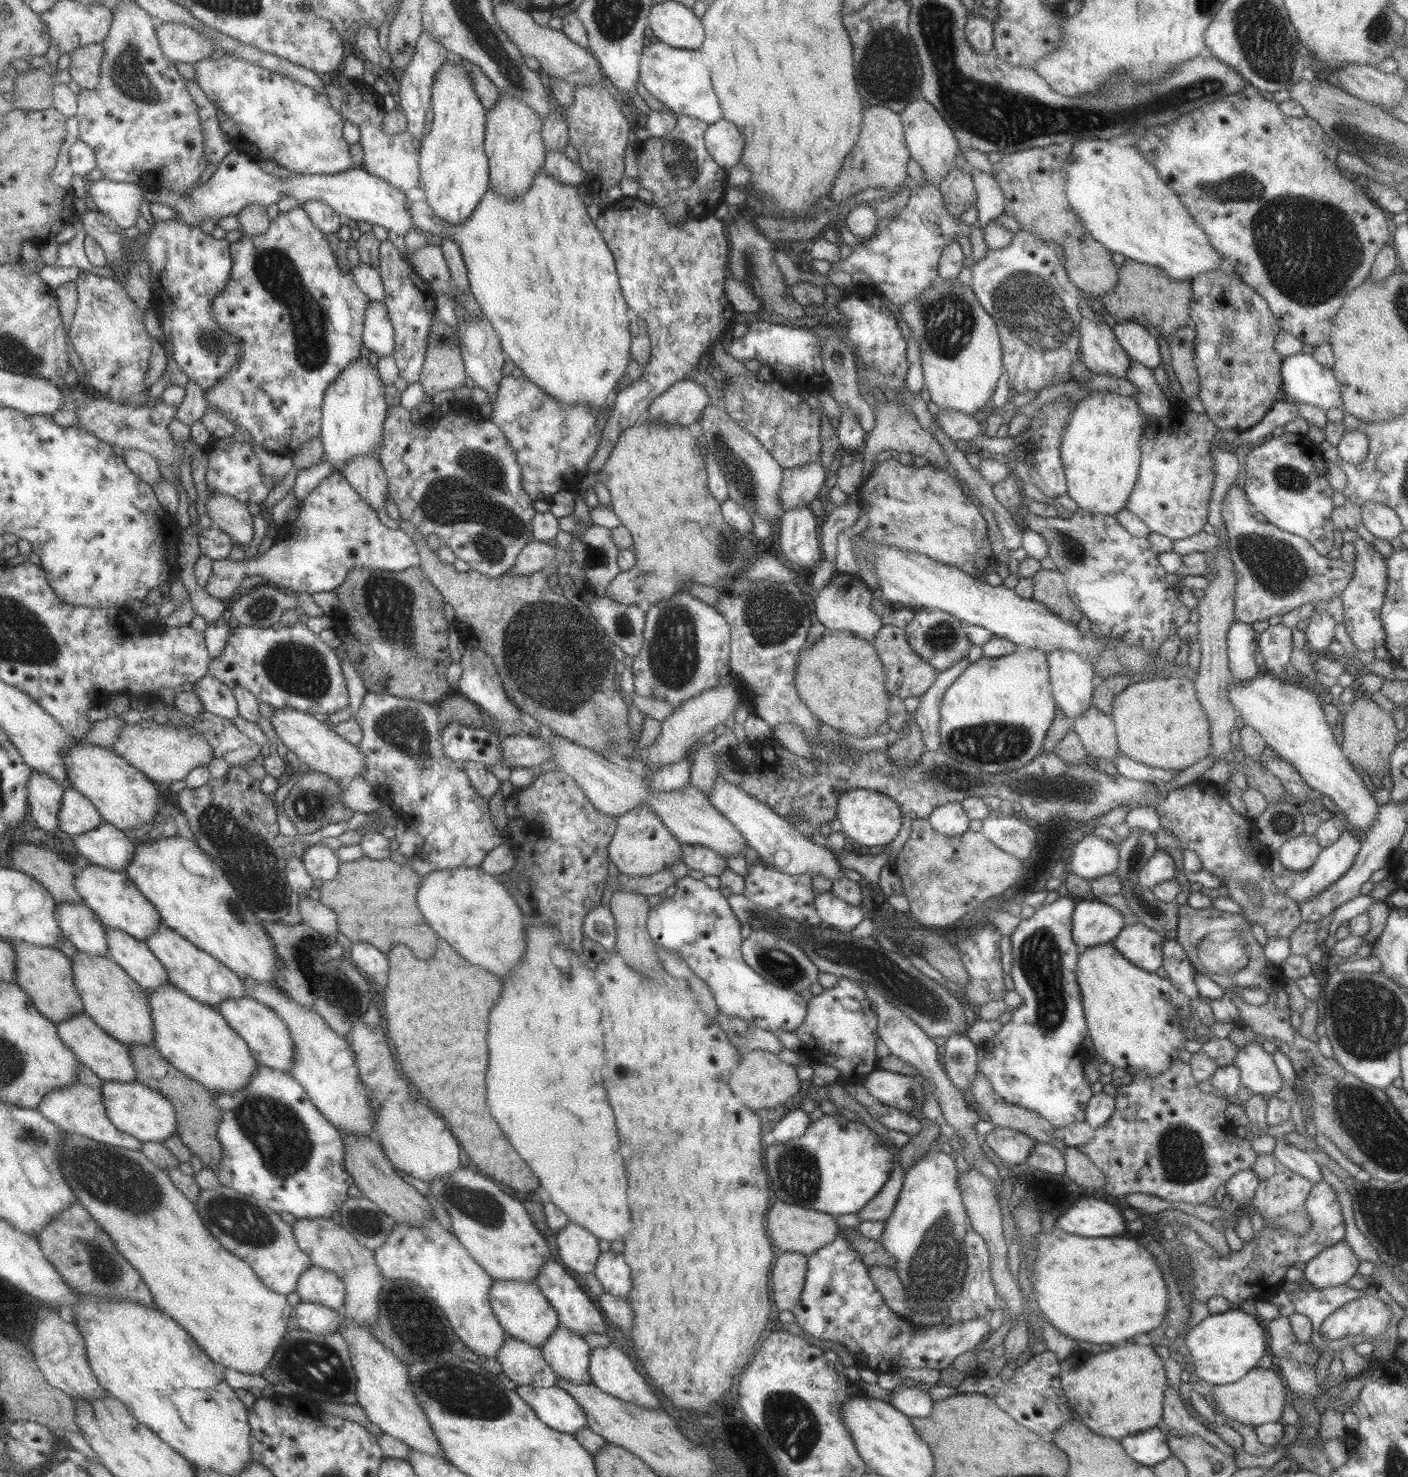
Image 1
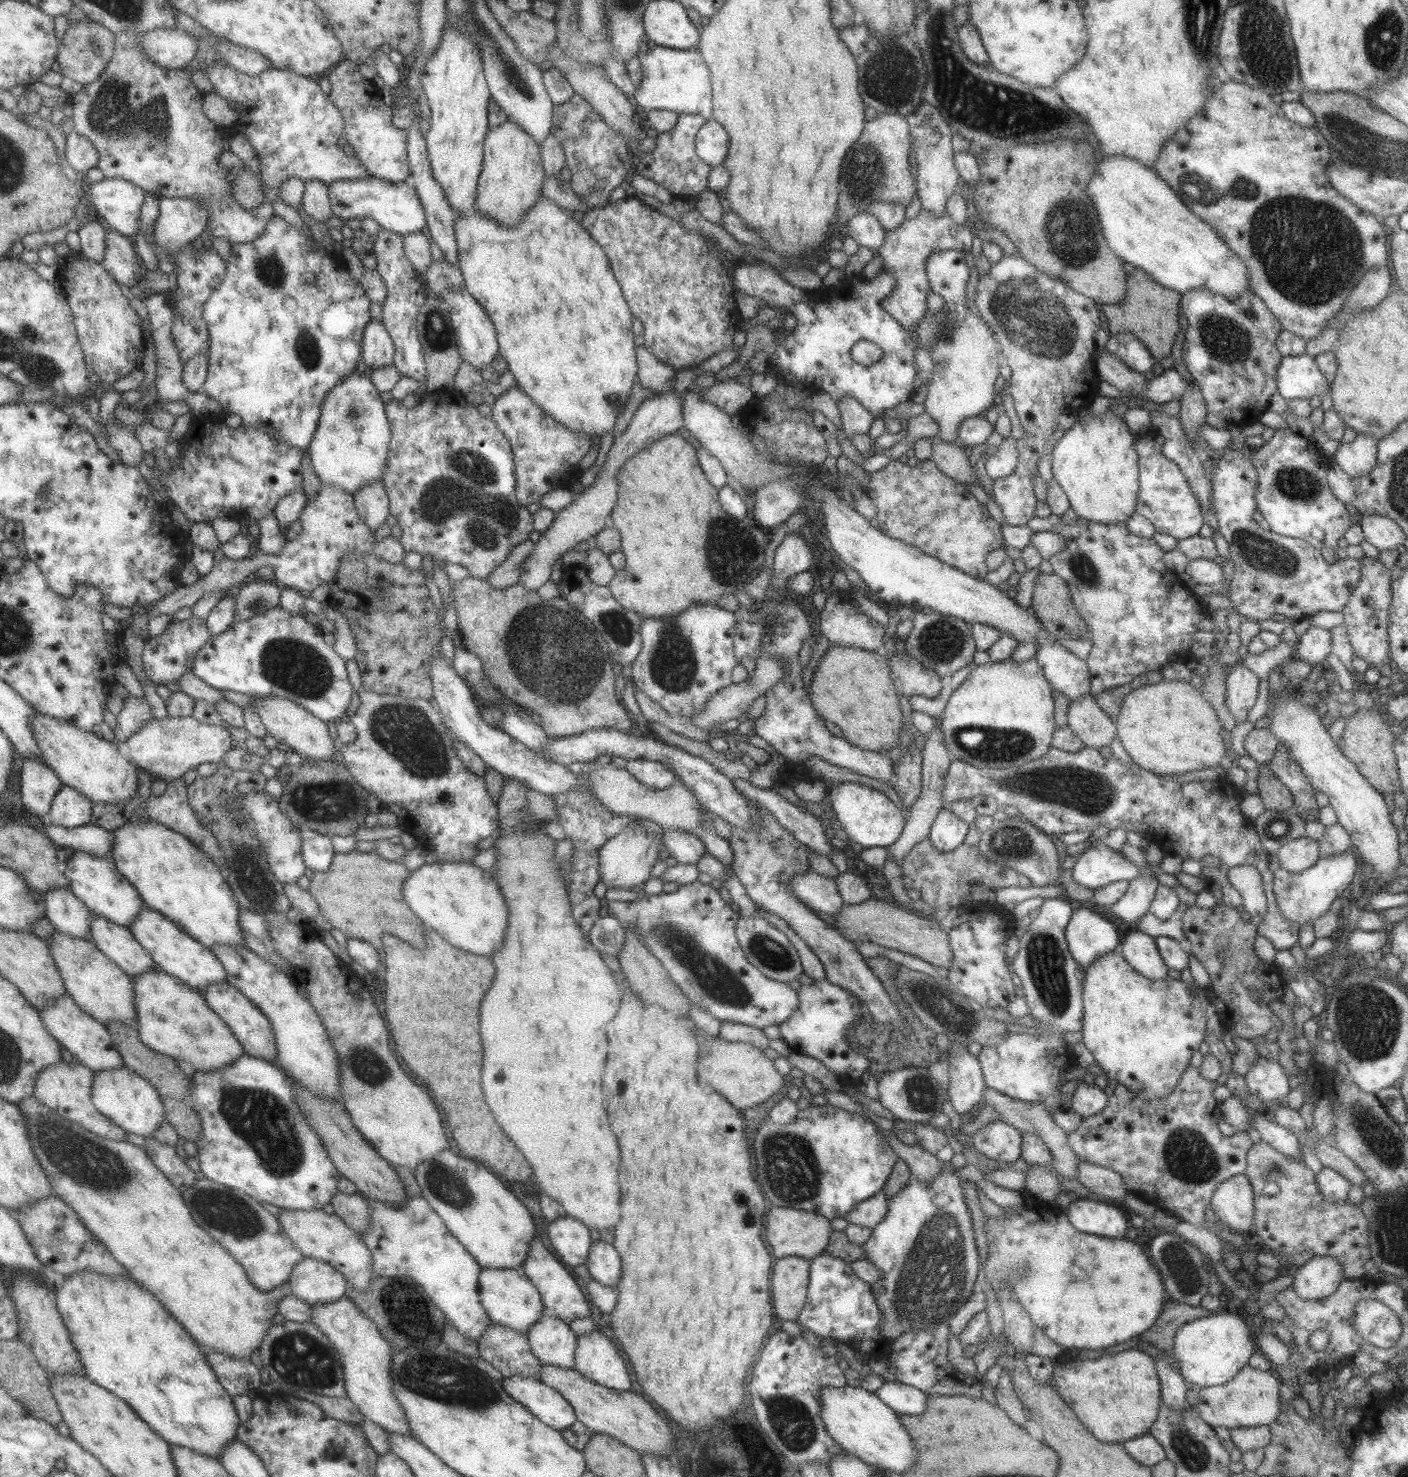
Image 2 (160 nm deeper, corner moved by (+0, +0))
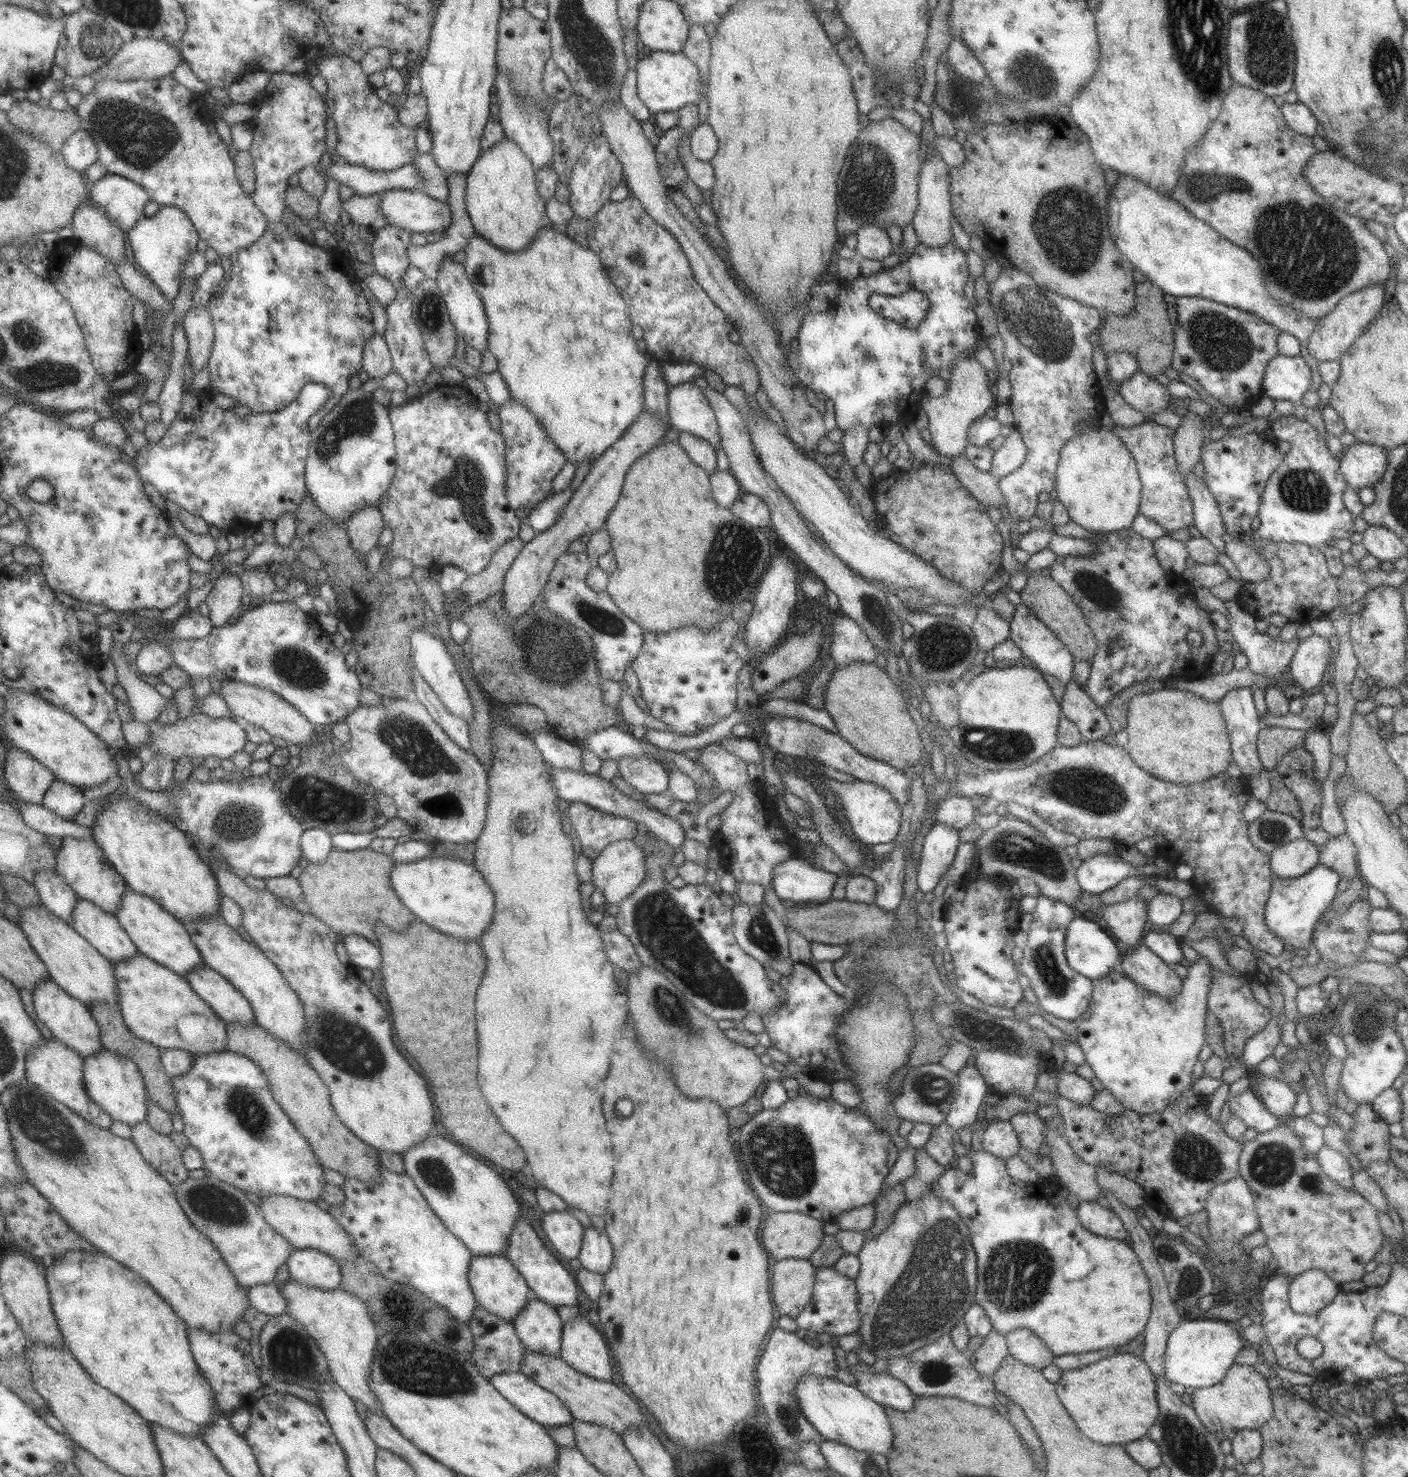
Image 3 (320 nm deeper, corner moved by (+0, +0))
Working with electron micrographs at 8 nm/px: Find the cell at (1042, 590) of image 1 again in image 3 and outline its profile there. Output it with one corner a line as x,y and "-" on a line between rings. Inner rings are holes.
1031,572
1023,588
1018,592
1020,604
1024,604
1067,647
1074,663
1087,661
1095,654
1097,643
1074,600
1051,577

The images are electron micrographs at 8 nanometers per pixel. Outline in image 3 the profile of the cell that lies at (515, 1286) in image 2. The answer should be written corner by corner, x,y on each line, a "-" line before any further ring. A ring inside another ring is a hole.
504,1255
474,1256
468,1264
467,1278
475,1302
488,1313
511,1322
523,1305
532,1297
523,1277

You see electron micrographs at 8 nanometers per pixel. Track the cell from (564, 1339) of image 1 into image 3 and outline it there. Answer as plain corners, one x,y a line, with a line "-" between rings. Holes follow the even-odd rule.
529,1296
510,1323
526,1350
559,1357
562,1322
554,1306

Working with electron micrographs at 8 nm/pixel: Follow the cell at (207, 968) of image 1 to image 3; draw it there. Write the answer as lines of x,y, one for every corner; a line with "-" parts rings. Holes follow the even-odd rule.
129,887
116,915
140,952
159,961
159,964
172,968
175,972
185,976
190,970
204,965
198,947
187,933
186,925
174,913
163,908
159,902
155,902
153,898
143,895
141,892
135,892
133,888

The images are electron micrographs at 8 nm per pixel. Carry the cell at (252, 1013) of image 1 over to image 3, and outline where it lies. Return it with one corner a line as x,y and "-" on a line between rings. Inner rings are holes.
201,965
186,974
190,987
225,1022
246,1025
254,1021
250,1002
224,977

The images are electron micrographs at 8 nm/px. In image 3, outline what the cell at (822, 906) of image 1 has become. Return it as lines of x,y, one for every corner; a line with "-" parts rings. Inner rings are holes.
792,856
773,866
771,884
777,898
785,904
825,904
838,877
825,870
813,868
809,862

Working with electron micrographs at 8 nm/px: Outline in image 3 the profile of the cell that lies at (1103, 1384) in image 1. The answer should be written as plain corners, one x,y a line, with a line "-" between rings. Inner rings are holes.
1114,1354
1085,1368
1062,1371
1055,1390
1081,1434
1099,1444
1124,1446
1143,1438
1158,1416
1155,1376
1140,1357
1131,1354

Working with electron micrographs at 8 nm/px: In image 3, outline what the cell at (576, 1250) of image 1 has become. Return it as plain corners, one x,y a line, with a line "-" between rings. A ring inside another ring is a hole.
549,1211
541,1218
541,1226
547,1242
557,1254
565,1258
577,1258
583,1227
571,1213

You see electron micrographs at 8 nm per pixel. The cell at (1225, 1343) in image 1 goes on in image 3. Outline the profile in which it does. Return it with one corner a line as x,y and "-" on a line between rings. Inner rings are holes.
1185,1318
1169,1333
1163,1354
1163,1375
1173,1384
1181,1384
1187,1391
1206,1388
1223,1380
1233,1366
1235,1356
1246,1345
1232,1322
1218,1319

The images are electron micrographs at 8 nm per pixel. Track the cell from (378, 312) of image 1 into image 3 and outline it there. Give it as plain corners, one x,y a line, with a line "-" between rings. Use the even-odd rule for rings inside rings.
371,334
362,352
362,370
368,379
381,379
392,371
391,357
383,336

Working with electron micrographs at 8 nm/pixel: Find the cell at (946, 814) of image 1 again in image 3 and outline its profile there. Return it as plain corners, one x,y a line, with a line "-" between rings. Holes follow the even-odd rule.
934,822
921,844
919,868
915,880
917,890
932,892
940,882
939,875
945,873
955,858
959,844
959,829

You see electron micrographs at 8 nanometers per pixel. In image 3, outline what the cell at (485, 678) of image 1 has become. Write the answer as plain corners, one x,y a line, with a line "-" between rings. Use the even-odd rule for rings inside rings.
538,728
527,736
537,747
544,762
554,770
582,770
582,750
555,735
550,729

